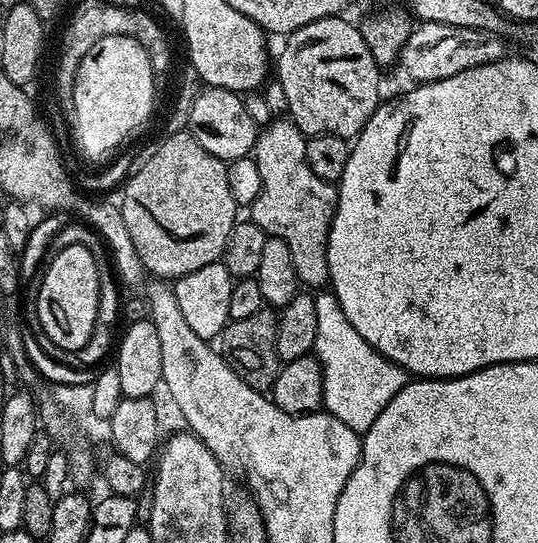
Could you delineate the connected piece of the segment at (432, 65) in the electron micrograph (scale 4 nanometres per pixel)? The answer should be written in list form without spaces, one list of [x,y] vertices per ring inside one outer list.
[[[426,21],[414,28],[413,34],[401,48],[400,68],[409,72],[410,82],[424,83],[447,79],[451,75],[459,75],[459,71],[467,71],[471,67],[486,65],[492,61],[500,61],[506,56],[507,49],[496,33],[468,29],[467,27],[451,27],[443,23]]]

